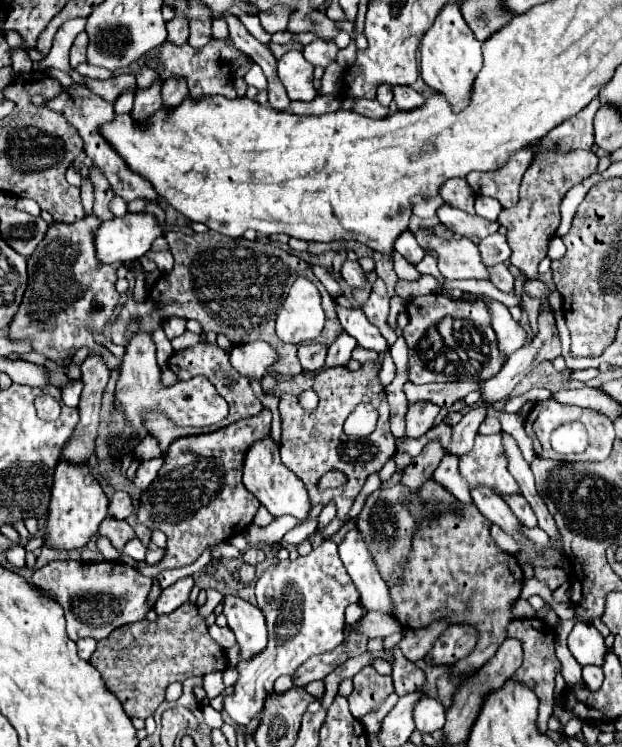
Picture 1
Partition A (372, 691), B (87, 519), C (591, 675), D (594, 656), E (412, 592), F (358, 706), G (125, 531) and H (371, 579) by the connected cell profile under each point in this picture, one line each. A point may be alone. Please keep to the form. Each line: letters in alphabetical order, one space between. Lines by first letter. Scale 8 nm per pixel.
A F
B
C
D
E
G
H

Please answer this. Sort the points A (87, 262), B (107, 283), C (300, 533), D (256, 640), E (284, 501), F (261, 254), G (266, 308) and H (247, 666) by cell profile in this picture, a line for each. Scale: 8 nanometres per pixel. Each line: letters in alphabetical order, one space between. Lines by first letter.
A B
C
D
E
F G
H

